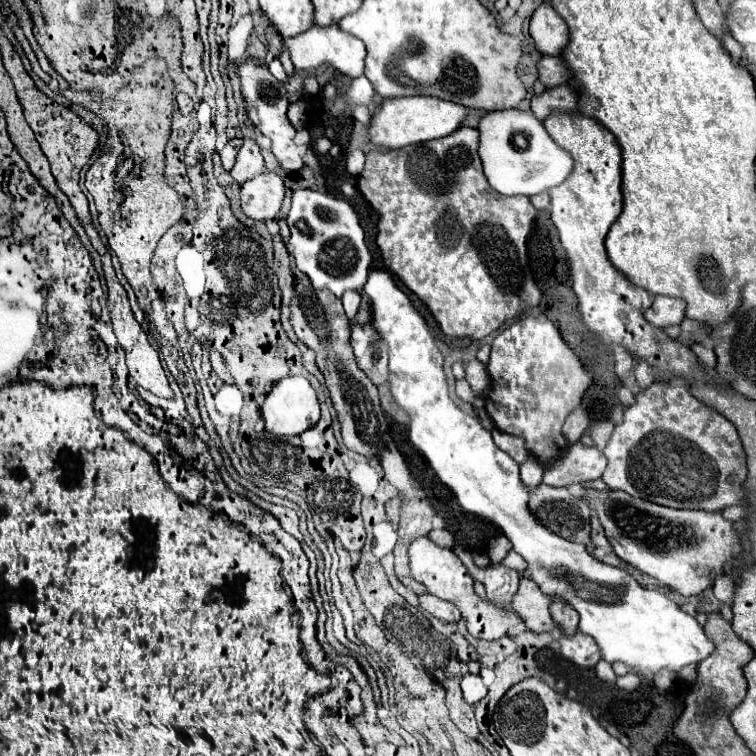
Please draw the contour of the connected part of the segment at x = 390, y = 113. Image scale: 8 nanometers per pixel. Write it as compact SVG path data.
M411 96L411 98L387 98L383 100L369 122L369 142L373 146L385 146L385 148L403 148L407 144L427 142L433 138L443 138L451 134L455 128L461 126L465 120L467 110L461 104L453 104L447 100L431 98L431 96Z

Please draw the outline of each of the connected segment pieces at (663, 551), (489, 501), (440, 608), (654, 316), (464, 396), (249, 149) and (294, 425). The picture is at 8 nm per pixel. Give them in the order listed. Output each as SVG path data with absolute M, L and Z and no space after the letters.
M585 490L585 500L597 510L601 526L621 560L683 596L701 594L707 586L713 586L727 564L743 556L739 534L733 522L723 518L721 512L665 508L643 498L633 498L621 490Z
M385 270L369 272L365 292L371 298L377 330L385 340L385 344L389 346L391 394L395 402L401 408L405 408L411 416L411 428L409 428L411 444L425 456L429 466L435 470L437 478L453 492L453 496L457 498L459 506L465 512L485 518L503 530L503 534L511 540L513 550L527 560L525 574L529 576L529 580L533 580L545 596L561 598L563 602L571 604L579 612L581 616L579 630L595 638L601 650L601 658L607 662L623 662L625 666L629 666L633 672L641 676L651 676L661 668L679 672L683 666L699 664L703 658L707 658L713 652L713 642L705 636L699 622L693 616L685 614L671 598L667 598L659 590L643 588L629 572L597 560L587 552L587 546L573 544L571 540L555 536L549 528L543 528L543 524L535 520L535 514L529 508L529 490L519 478L519 464L495 446L491 434L479 424L477 418L469 418L449 398L447 382L443 374L443 356L437 350L425 320L413 308L409 296L395 284L391 274Z
M429 592L419 596L419 606L423 610L431 612L433 616L437 616L437 620L441 620L445 624L455 624L457 626L457 622L461 620L461 612L451 602L441 600L441 598L437 598L437 596L429 594Z
M655 296L651 308L647 308L645 318L647 318L653 326L657 326L657 328L681 324L681 320L685 318L685 302L683 302L681 298Z
M457 380L457 396L459 396L463 402L469 402L469 404L475 402L475 392L471 390L471 386L469 386L467 380Z
M245 138L245 144L243 148L239 150L239 156L237 156L237 162L231 170L231 176L233 180L241 186L243 182L247 182L251 176L257 176L265 172L265 164L263 164L263 156L257 148L257 144L253 140L247 140Z
M287 376L273 384L271 392L265 396L261 404L261 416L265 420L265 430L277 436L295 436L319 422L319 400L309 380L303 376Z

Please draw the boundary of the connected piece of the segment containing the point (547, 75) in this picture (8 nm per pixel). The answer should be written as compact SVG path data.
M543 56L539 60L537 68L539 68L539 80L547 88L565 84L571 78L571 72L569 72L569 68L567 68L567 64L563 62L561 56Z

